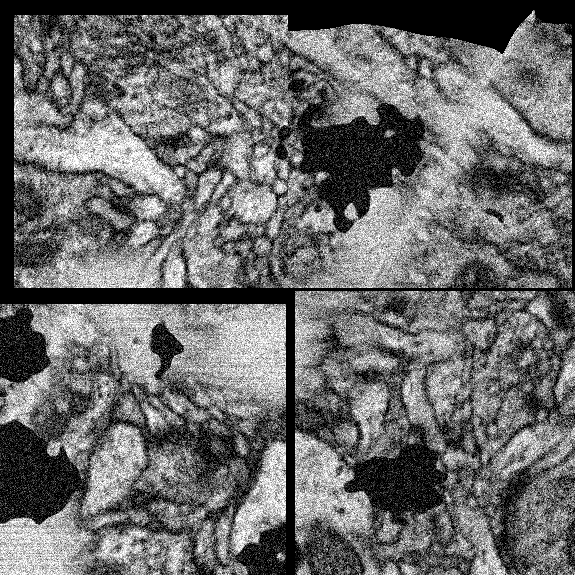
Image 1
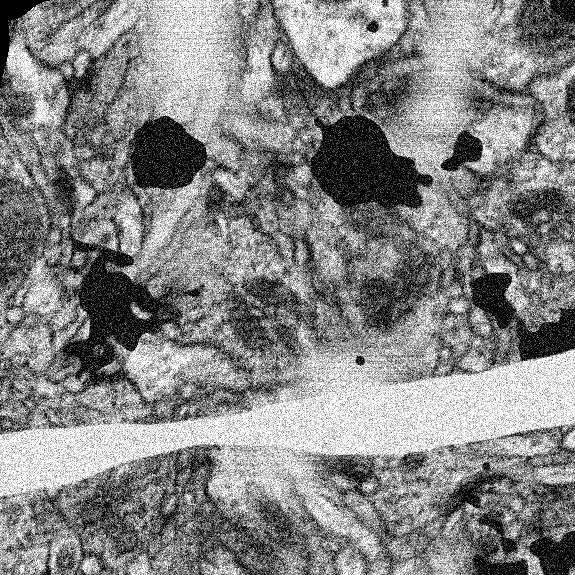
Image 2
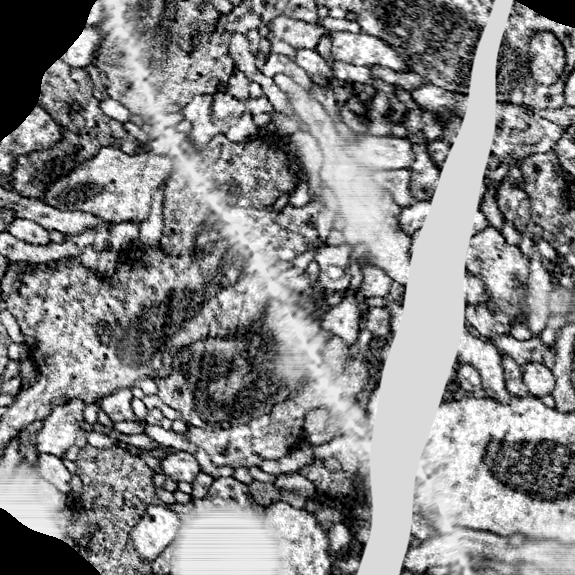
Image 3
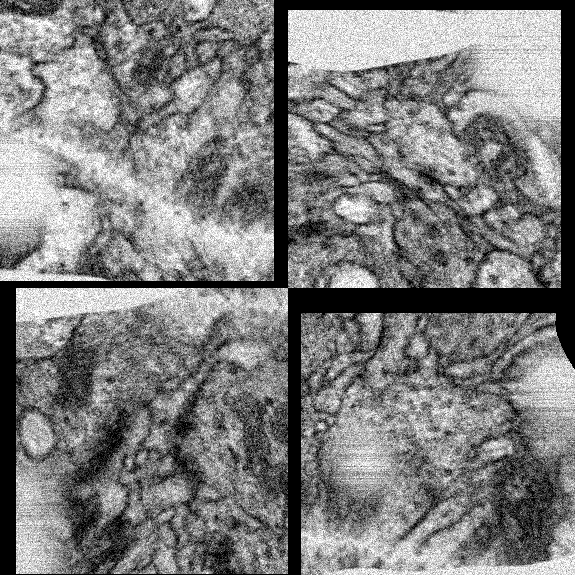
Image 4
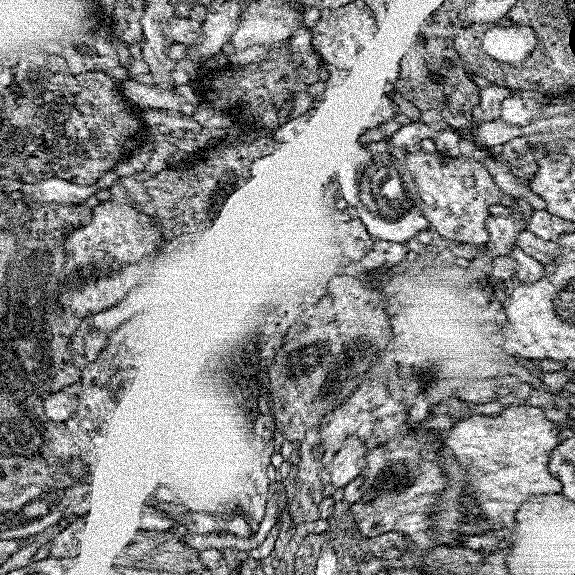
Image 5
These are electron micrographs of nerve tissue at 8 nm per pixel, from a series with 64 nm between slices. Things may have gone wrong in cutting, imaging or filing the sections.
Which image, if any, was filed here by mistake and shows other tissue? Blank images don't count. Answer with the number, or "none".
none

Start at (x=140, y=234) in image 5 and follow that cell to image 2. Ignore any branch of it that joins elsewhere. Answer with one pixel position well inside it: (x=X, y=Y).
(x=246, y=480)

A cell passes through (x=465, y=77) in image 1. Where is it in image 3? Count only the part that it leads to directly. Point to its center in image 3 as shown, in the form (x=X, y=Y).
(x=30, y=233)

